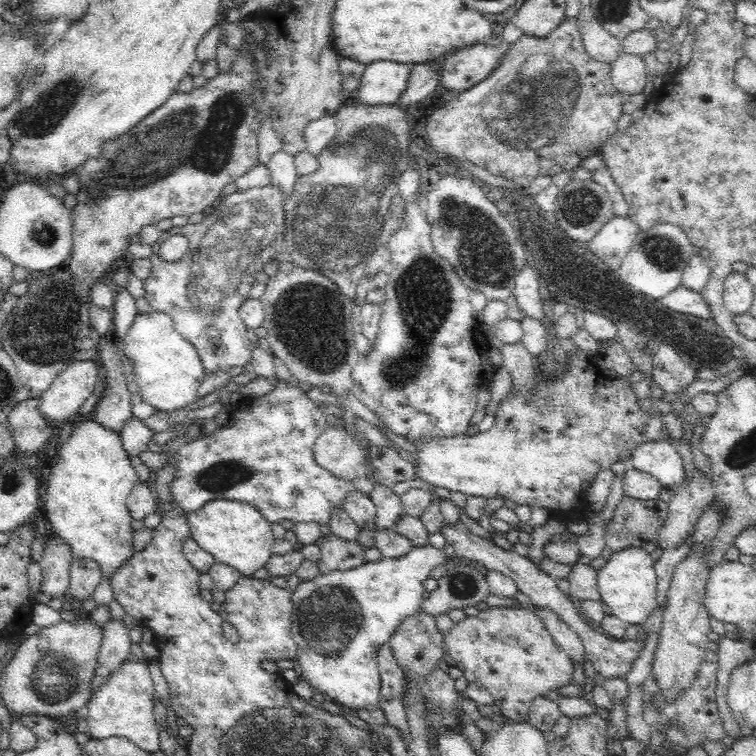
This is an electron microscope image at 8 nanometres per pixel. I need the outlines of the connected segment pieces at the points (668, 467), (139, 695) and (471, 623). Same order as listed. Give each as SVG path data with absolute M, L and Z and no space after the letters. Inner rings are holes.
M666 440L644 442L632 450L632 464L639 472L654 476L660 485L682 485L685 478L680 454Z
M125 660L116 672L112 672L112 676L104 682L102 688L98 688L91 694L92 700L86 704L87 725L90 728L92 738L104 740L111 736L126 738L132 741L138 748L144 749L149 753L154 753L159 749L159 728L155 720L155 684L151 677L151 672L144 662L137 660Z
M490 607L486 611L479 612L477 616L466 615L443 635L445 652L454 659L454 666L463 672L468 682L476 681L482 684L501 708L502 716L515 722L527 721L528 709L534 698L546 697L546 693L550 690L572 683L574 661L560 649L545 626L530 610Z

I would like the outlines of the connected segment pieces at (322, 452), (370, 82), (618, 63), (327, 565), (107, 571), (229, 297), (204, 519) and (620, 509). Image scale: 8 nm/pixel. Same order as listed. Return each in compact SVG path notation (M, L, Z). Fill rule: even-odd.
M326 426L313 447L315 462L338 480L369 478L369 461L355 438L341 427Z
M378 60L367 64L352 101L369 106L397 105L408 89L411 70L411 63Z
M619 54L610 65L611 83L618 93L630 97L642 94L647 78L642 58Z
M332 534L327 539L320 538L316 544L322 551L322 556L316 561L320 575L347 572L366 562L359 542L340 540Z
M94 418L90 421L78 422L74 433L63 446L60 453L54 455L57 464L52 468L49 476L49 484L46 491L46 514L50 532L62 539L69 548L71 556L91 560L98 565L102 580L109 582L119 572L120 566L126 564L134 552L134 528L127 508L127 499L134 484L138 482L134 469L132 468L128 454L124 451L120 434L106 429L98 424Z
M272 183L242 193L235 191L212 202L209 208L212 215L205 216L202 222L208 230L202 242L198 242L198 230L204 232L204 228L198 224L173 226L159 236L158 243L162 243L179 234L188 240L189 250L174 263L149 258L153 269L143 286L144 297L152 309L172 317L176 330L196 347L205 373L231 366L242 367L249 362L254 343L247 337L247 326L239 317L239 306L249 298L250 286L256 280L256 268L262 269L265 262L282 251L284 203L282 192Z
M212 500L195 512L188 513L188 525L192 538L206 552L214 555L216 563L233 566L243 576L252 577L258 570L264 569L268 559L273 555L272 546L276 542L276 536L271 529L272 525L252 504L238 500Z
M622 496L620 504L614 508L613 516L605 522L603 537L612 552L626 547L641 547L645 542L654 540L659 526L664 523L669 512L669 504L660 499L640 502L630 496Z

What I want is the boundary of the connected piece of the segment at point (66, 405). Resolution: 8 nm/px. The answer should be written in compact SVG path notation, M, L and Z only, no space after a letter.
M80 360L69 364L56 376L51 385L40 393L38 409L43 413L43 417L60 425L75 413L85 410L92 402L92 392L98 382L98 370L92 360Z

